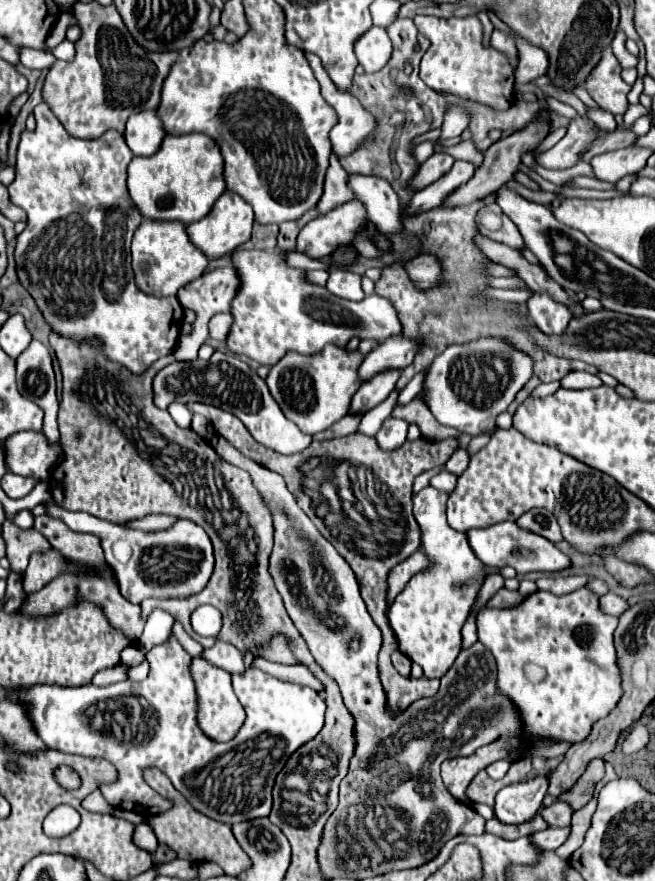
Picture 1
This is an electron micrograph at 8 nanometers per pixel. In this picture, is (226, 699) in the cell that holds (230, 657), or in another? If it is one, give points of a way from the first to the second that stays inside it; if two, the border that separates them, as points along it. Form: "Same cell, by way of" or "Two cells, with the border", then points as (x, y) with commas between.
Two cells, with the border (201, 657), (208, 659), (212, 664), (215, 664), (216, 666), (223, 667), (223, 669), (227, 670), (231, 675)

